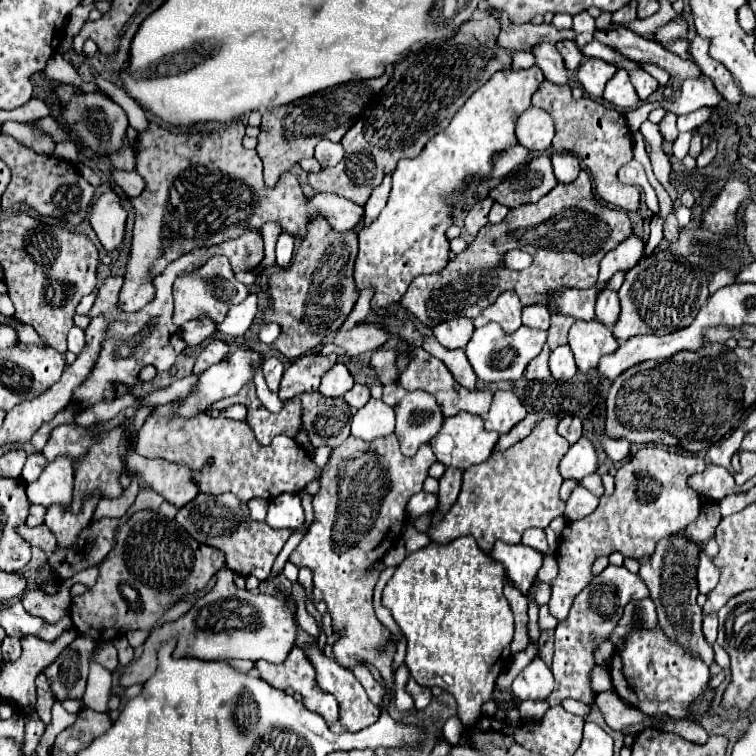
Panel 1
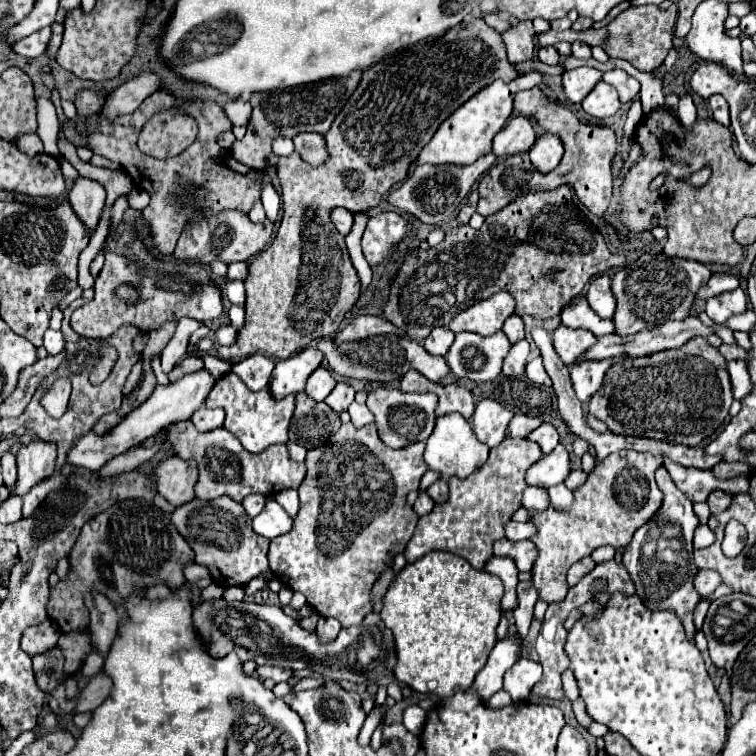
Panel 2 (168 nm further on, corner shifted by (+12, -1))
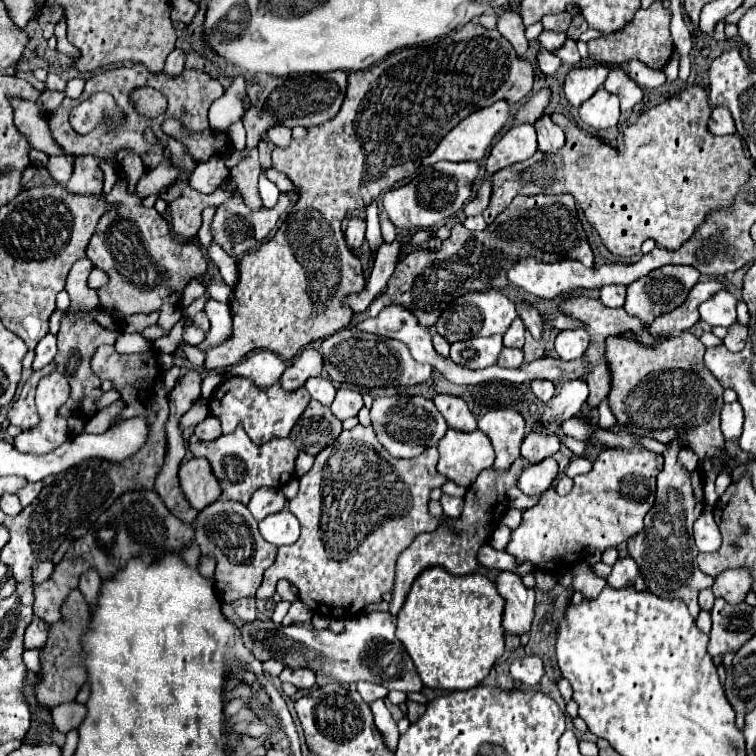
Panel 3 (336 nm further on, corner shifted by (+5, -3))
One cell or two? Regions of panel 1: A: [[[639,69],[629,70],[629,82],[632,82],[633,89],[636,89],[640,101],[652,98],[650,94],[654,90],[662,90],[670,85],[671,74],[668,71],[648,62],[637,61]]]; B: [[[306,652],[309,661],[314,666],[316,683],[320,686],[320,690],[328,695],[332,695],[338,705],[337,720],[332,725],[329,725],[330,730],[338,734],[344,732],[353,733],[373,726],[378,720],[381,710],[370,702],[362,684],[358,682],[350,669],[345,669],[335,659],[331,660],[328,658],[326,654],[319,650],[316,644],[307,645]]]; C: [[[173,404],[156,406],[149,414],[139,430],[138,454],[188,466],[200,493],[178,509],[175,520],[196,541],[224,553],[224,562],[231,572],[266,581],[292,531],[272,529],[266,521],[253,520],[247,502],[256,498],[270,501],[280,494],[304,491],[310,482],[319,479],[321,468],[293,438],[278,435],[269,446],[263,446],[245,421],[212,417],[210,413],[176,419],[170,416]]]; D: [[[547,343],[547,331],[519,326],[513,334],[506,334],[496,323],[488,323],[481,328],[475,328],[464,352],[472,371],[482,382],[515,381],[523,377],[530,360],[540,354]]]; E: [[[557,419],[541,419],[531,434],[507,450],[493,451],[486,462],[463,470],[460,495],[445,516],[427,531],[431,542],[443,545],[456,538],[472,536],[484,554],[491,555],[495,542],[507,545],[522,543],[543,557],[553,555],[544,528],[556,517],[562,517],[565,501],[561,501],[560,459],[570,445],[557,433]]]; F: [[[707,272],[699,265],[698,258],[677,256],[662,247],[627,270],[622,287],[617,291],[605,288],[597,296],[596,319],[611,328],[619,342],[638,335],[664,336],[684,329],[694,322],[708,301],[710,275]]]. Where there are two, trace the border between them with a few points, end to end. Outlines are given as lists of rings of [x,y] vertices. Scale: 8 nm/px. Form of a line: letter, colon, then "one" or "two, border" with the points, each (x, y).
A: two, border (639, 68), (646, 71), (660, 88)
B: one
C: two, border (200, 493), (217, 494), (230, 492), (246, 503)
D: one
E: two, border (543, 529), (540, 527), (529, 527), (521, 535), (521, 542)
F: two, border (617, 290), (620, 311), (612, 329)

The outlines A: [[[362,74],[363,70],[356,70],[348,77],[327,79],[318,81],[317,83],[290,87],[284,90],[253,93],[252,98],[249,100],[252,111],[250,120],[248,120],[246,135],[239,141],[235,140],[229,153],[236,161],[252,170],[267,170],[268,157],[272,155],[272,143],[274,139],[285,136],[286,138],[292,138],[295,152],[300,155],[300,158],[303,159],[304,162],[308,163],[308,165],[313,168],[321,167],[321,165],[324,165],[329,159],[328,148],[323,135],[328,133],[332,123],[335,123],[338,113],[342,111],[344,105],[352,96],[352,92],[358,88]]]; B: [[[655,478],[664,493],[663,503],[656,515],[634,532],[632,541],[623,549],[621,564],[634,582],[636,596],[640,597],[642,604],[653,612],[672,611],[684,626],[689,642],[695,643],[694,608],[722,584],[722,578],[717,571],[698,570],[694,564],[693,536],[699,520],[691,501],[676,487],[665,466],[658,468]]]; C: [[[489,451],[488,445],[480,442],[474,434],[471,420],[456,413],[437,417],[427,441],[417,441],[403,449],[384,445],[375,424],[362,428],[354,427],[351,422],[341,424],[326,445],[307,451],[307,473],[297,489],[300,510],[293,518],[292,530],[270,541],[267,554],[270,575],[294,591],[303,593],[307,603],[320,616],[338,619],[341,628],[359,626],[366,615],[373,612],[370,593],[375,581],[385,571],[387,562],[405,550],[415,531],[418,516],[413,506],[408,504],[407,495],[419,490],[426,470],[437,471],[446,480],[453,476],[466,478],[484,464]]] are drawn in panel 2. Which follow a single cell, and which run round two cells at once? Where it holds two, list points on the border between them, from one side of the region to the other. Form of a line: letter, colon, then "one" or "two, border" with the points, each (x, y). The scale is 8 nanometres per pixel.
A: two, border (322, 135), (314, 130), (307, 130), (297, 133), (292, 138)
B: two, border (698, 570), (693, 576), (692, 584), (702, 598)
C: two, border (425, 442), (422, 458), (429, 469)

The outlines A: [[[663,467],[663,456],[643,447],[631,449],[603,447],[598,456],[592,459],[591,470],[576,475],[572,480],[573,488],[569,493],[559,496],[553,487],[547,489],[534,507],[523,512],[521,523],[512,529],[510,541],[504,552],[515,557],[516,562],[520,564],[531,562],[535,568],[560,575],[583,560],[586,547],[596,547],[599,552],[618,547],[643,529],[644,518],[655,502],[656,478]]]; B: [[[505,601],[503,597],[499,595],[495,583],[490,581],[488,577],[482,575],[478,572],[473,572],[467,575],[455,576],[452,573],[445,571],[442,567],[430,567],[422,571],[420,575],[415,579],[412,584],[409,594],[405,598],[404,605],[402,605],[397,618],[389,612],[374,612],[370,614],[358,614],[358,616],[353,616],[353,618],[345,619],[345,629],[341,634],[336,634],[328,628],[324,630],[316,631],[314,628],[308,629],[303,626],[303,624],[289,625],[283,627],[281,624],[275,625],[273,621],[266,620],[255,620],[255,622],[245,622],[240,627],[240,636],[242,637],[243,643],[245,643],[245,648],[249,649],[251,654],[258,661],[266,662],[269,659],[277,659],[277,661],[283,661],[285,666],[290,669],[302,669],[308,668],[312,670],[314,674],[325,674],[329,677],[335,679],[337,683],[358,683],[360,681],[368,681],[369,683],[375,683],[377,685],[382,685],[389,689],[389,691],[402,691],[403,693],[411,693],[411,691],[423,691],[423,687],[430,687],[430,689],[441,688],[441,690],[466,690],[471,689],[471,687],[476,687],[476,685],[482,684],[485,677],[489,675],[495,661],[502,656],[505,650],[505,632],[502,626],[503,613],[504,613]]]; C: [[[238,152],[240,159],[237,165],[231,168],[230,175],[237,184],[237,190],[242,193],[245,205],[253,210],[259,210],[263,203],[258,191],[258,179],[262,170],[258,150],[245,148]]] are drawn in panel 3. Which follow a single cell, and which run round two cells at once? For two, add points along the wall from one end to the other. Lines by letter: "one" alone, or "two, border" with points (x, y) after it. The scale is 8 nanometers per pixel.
A: one
B: two, border (396, 618), (395, 636), (412, 660), (423, 686)
C: one

